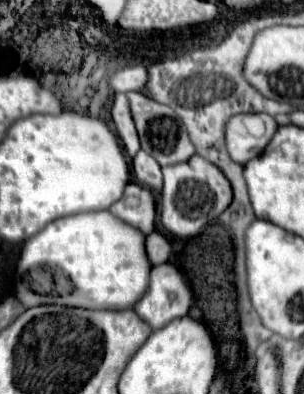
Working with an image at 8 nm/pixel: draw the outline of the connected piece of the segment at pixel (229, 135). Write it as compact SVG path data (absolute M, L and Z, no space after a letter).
M239 113L227 121L225 127L225 147L229 157L245 165L249 159L257 157L269 143L277 129L277 123L267 113Z

